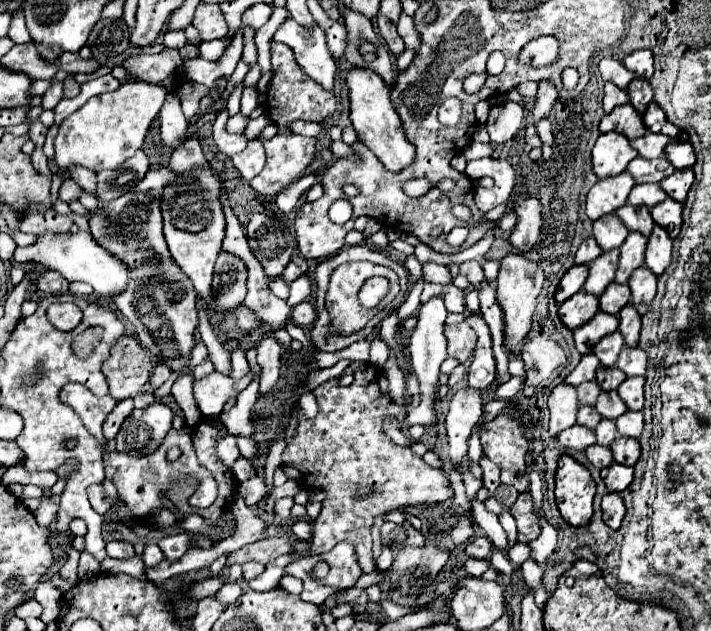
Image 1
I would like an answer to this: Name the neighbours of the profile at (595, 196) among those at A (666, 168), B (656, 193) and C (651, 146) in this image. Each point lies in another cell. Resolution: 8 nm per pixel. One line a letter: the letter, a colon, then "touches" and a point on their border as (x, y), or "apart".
A: touches (631, 176)
B: touches (630, 192)
C: apart

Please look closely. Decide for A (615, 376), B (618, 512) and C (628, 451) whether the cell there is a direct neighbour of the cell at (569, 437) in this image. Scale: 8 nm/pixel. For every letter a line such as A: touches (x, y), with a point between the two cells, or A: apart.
A: apart
B: apart
C: apart

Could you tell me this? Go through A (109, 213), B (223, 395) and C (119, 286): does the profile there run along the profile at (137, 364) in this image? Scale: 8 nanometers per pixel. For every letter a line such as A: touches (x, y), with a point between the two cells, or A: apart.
A: touches (143, 346)
B: apart
C: apart

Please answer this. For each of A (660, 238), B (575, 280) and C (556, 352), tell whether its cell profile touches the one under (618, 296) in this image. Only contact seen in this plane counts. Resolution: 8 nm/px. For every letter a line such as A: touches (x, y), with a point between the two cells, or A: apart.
A: apart
B: apart
C: apart

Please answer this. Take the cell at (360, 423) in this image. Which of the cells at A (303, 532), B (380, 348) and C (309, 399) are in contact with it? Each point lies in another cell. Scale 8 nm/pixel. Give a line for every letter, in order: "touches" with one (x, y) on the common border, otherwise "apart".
A: touches (311, 531)
B: touches (375, 366)
C: touches (317, 409)

